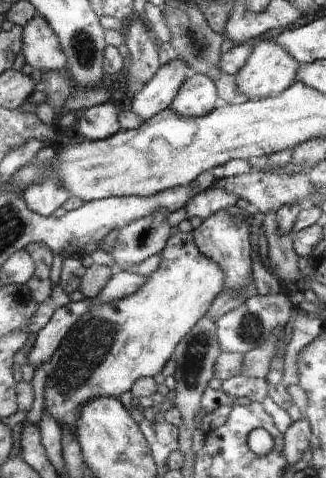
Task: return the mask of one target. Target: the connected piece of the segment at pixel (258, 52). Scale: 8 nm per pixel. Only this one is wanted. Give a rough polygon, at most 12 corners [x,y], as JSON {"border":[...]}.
{"border":[[271,39],[259,40],[234,73],[247,100],[281,95],[298,66]]}

